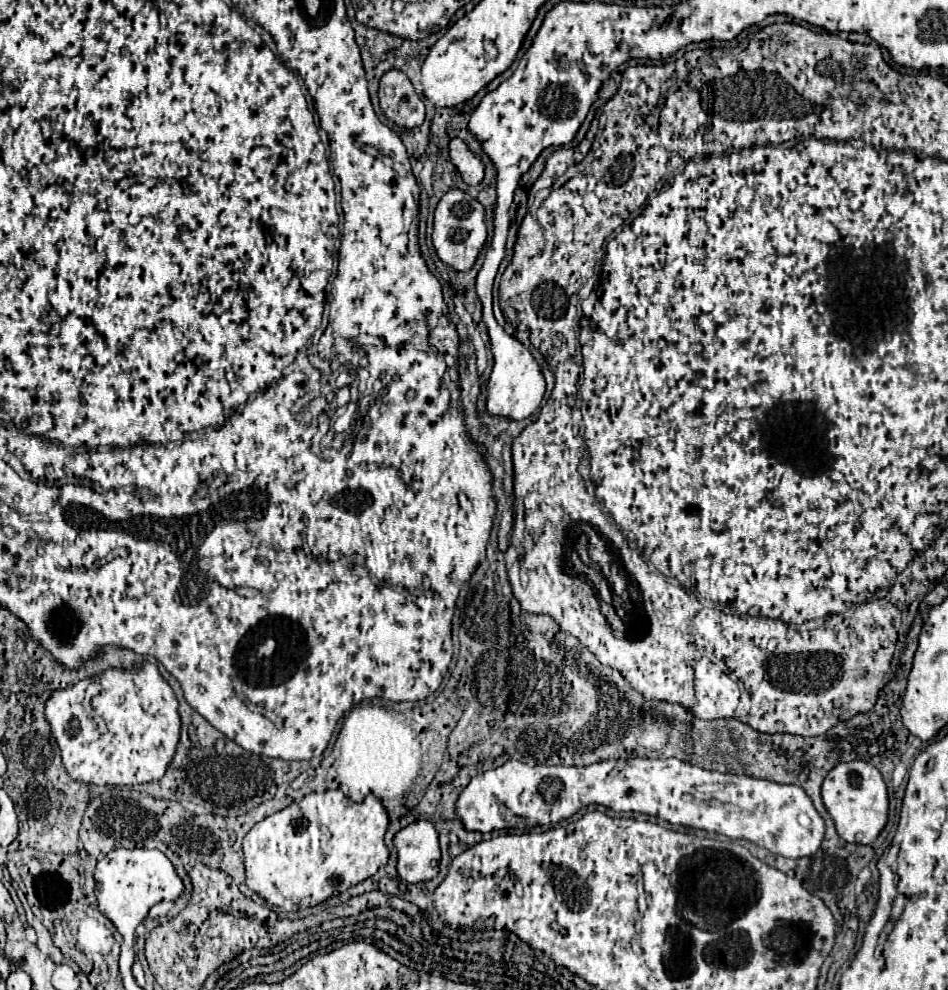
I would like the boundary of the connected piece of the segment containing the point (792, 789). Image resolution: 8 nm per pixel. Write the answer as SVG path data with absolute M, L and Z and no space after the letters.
M677 758L651 760L607 760L591 766L527 766L517 760L509 760L495 770L487 770L475 776L459 794L455 812L463 822L465 830L475 830L481 834L507 828L533 828L539 824L557 824L579 812L589 804L601 804L615 812L643 812L667 820L669 824L681 824L691 828L701 828L707 832L719 832L729 838L745 838L773 854L785 858L803 858L819 850L825 834L825 822L815 810L811 798L801 786L777 784L765 778L753 778L745 774L721 774L709 772L699 766L691 766Z

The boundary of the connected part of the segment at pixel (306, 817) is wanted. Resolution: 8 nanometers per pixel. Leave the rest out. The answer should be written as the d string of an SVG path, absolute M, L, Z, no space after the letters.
M341 790L307 794L299 802L293 802L287 808L263 818L245 834L241 846L245 856L245 884L267 904L279 906L283 912L297 912L299 908L317 906L329 896L345 892L373 876L387 864L389 850L383 842L387 824L387 810L373 794L369 794L363 802L351 802Z

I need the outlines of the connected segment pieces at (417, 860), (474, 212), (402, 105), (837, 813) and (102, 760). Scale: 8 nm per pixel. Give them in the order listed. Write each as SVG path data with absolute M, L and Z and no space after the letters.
M417 820L393 838L397 848L397 872L405 882L427 882L439 872L439 836L431 822Z
M449 190L439 200L439 204L435 208L431 238L433 238L433 248L443 264L447 264L459 272L471 270L471 266L475 264L475 260L485 244L485 238L487 238L487 228L485 228L483 218L485 218L483 206L461 190Z
M389 70L381 78L379 106L387 120L401 128L415 128L425 120L425 104L401 70Z
M855 760L855 762L837 764L823 780L821 794L825 808L835 820L837 832L845 842L873 844L879 832L883 830L883 826L887 824L887 814L889 814L887 786L881 778L881 772L867 762Z
M143 662L141 668L123 670L107 668L97 678L85 678L75 682L69 688L59 688L51 692L45 702L45 718L55 736L63 768L73 780L85 784L143 784L157 782L163 778L167 766L175 756L175 748L181 736L181 718L179 718L179 700L167 680L161 676L159 668L151 662Z

